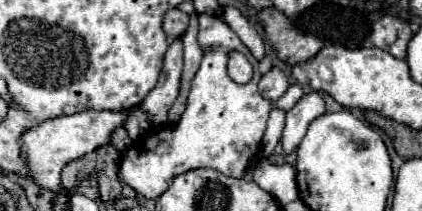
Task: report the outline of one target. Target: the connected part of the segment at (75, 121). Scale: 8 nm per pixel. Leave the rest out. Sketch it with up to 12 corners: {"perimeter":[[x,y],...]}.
{"perimeter":[[83,111],[19,137],[37,187],[69,195],[61,167],[109,143],[125,111]]}

